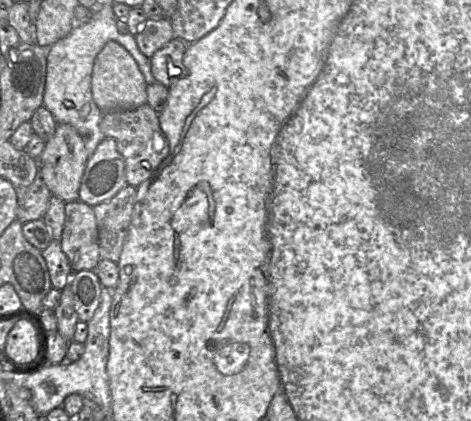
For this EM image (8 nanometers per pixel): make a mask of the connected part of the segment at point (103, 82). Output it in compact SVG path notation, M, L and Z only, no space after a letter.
M109 41L94 60L91 89L94 102L102 113L131 110L147 103L147 83L132 55L116 41Z

